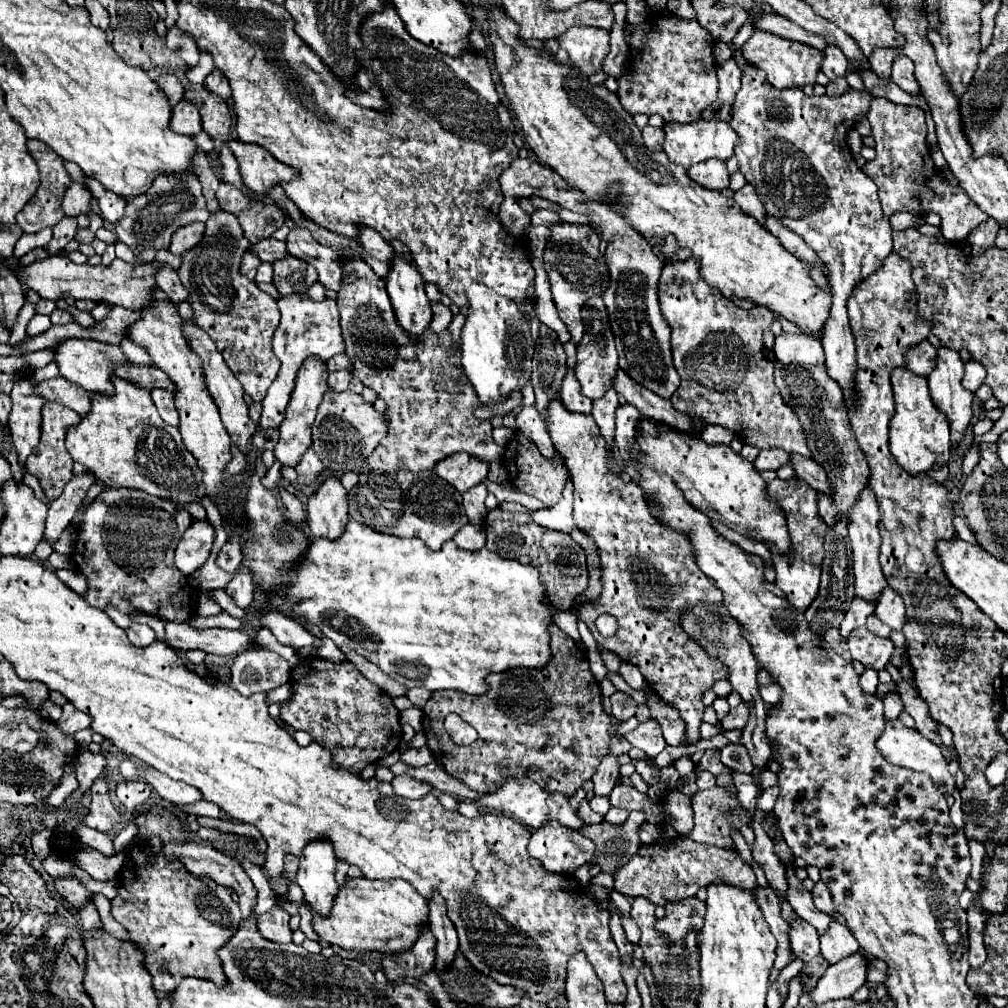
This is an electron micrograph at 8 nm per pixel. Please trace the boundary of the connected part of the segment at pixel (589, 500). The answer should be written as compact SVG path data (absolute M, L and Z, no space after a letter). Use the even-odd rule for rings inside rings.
M561 397L549 401L547 405L547 433L553 439L555 447L563 453L565 465L571 471L573 479L573 495L575 495L575 507L573 507L573 521L579 527L581 533L589 535L595 545L601 559L601 595L595 601L585 601L579 605L577 615L589 625L595 641L617 653L621 659L637 665L649 687L659 693L665 701L669 701L681 715L687 727L687 743L683 747L695 745L699 741L699 725L703 721L703 709L701 695L705 689L711 689L711 685L717 679L725 679L727 675L717 673L717 659L711 659L697 643L693 643L687 633L679 625L679 613L685 607L695 605L697 601L711 603L711 593L721 593L707 575L703 575L695 563L695 551L691 551L691 543L687 543L687 535L679 535L679 531L671 531L671 527L663 527L663 523L655 523L655 517L651 515L651 503L643 499L643 489L637 483L623 485L621 477L611 473L607 469L607 451L605 451L605 439L599 433L599 427L595 419L587 413L575 413L569 411ZM601 613L609 613L617 619L617 633L613 637L603 637L597 627L595 619Z

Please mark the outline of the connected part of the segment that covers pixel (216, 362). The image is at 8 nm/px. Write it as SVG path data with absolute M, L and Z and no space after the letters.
M183 321L183 335L191 347L191 351L195 355L199 355L201 359L201 365L203 365L203 377L205 377L205 383L207 383L207 391L211 393L215 405L219 407L219 413L221 413L221 421L225 425L225 429L229 431L231 435L231 443L235 443L245 455L249 451L249 439L251 435L257 431L255 425L251 423L249 415L247 415L247 405L243 401L243 389L241 389L241 383L237 381L237 377L231 373L231 369L225 365L223 357L219 355L215 343L211 337L207 337L207 333L203 329L199 329L193 321Z

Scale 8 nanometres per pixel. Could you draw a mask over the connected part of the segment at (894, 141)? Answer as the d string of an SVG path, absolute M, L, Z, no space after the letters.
M873 97L867 119L877 141L877 157L873 161L867 161L863 173L867 173L879 187L883 213L891 217L895 211L909 211L915 215L935 211L941 217L940 229L947 241L967 239L969 231L981 221L985 221L985 213L971 201L971 197L961 187L949 185L943 171L933 165L925 139L925 111L921 111L919 107L893 103L885 97Z

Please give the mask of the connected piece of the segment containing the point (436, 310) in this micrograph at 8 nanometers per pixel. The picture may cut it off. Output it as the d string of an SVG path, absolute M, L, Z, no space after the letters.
M431 303L431 311L433 311L433 321L431 321L431 329L435 333L441 333L443 329L449 327L451 319L453 319L453 313L449 307L445 307L443 303Z

